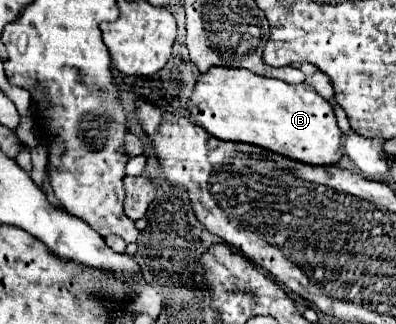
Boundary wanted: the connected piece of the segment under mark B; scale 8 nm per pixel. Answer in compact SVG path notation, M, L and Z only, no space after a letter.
M211 66L207 72L199 74L193 94L187 102L187 110L189 110L189 118L195 124L199 124L209 134L221 140L257 144L261 148L285 154L293 160L307 162L307 164L323 164L323 166L337 164L343 156L343 146L341 146L343 134L339 132L339 126L335 122L333 108L307 84L287 84L283 80L259 76L247 68Z

